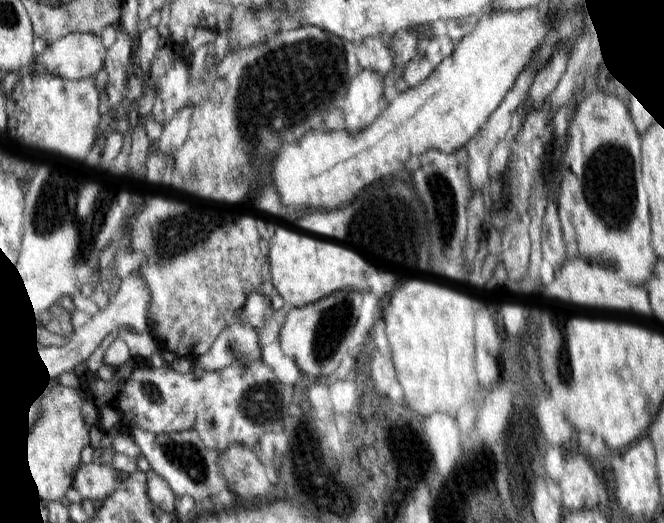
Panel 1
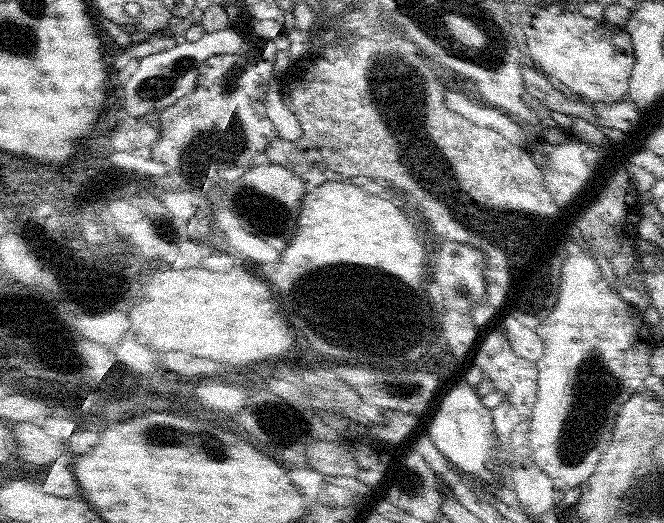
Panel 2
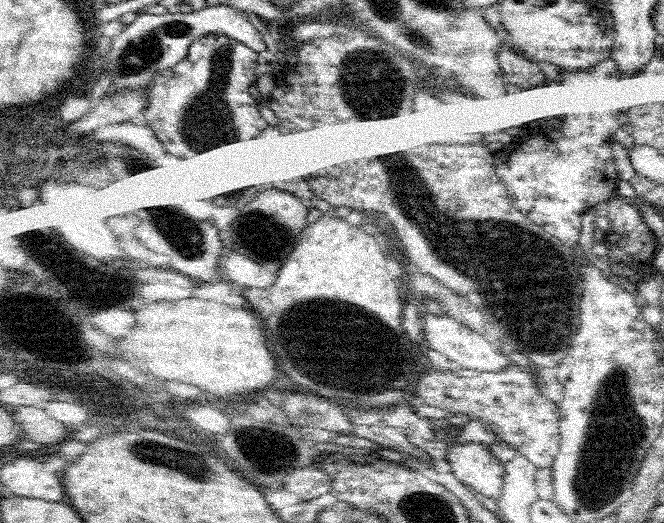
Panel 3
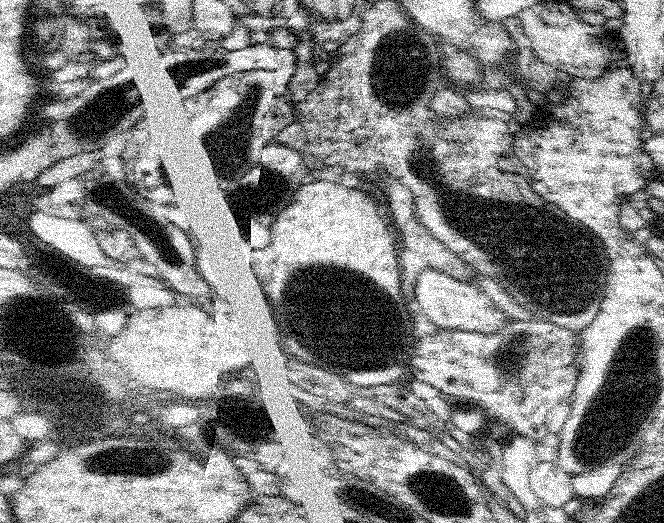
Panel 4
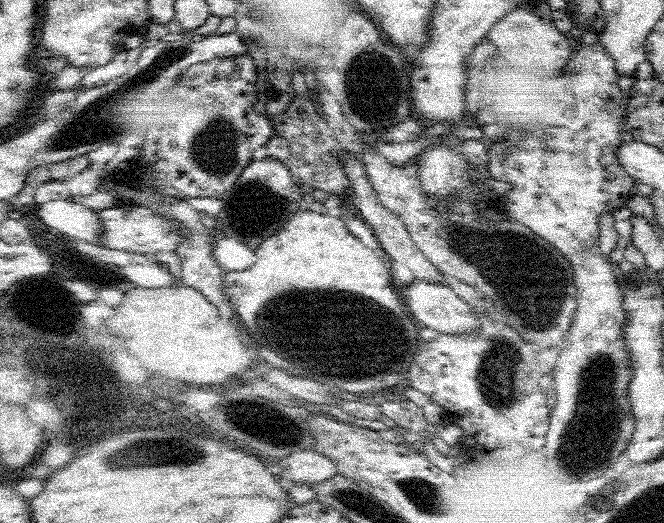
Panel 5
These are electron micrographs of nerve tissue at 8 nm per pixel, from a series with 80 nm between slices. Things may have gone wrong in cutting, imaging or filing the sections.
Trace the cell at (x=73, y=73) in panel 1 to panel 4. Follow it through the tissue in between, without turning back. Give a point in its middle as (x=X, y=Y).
(x=654, y=1)

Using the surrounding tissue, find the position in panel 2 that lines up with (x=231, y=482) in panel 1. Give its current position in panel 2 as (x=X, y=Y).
(x=141, y=110)

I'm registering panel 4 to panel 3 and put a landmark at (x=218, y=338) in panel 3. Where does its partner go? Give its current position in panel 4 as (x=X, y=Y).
(x=206, y=344)

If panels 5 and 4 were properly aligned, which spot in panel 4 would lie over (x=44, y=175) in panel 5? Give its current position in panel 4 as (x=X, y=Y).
(x=24, y=186)

